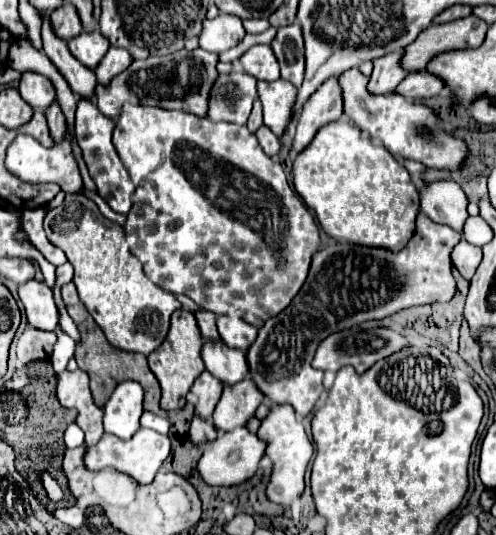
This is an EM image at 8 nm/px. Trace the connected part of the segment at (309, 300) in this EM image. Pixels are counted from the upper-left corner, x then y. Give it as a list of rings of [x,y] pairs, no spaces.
[[[420,212],[414,236],[398,252],[356,244],[330,244],[318,250],[300,292],[284,312],[260,328],[256,342],[246,352],[250,374],[258,390],[268,396],[272,404],[290,404],[296,414],[306,416],[324,390],[322,372],[310,366],[312,354],[322,338],[364,320],[382,320],[404,308],[452,300],[456,294],[452,262],[466,280],[472,278],[480,264],[480,248],[460,240],[460,232],[456,234],[450,226],[436,224]]]

